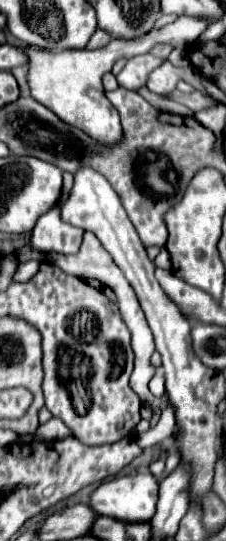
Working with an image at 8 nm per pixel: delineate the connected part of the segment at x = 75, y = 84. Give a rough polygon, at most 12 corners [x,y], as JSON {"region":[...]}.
{"region":[[207,21],[149,37],[29,53],[35,101],[101,147],[123,139],[101,77],[157,43],[187,47]]}

